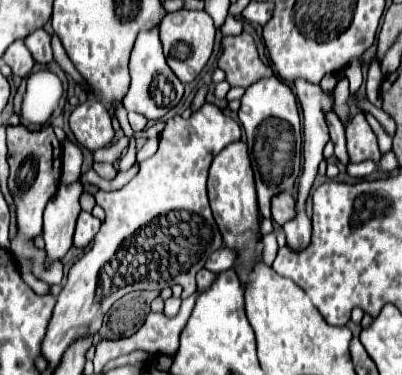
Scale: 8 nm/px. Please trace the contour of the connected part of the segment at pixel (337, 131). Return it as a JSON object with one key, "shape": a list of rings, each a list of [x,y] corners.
{"shape":[[[330,112],[330,114],[326,116],[326,122],[328,122],[328,128],[330,128],[330,140],[334,142],[334,154],[336,154],[336,158],[338,158],[344,166],[348,166],[348,164],[350,164],[350,158],[348,158],[348,152],[346,152],[344,126],[342,126],[340,118],[338,118],[334,112]]]}

